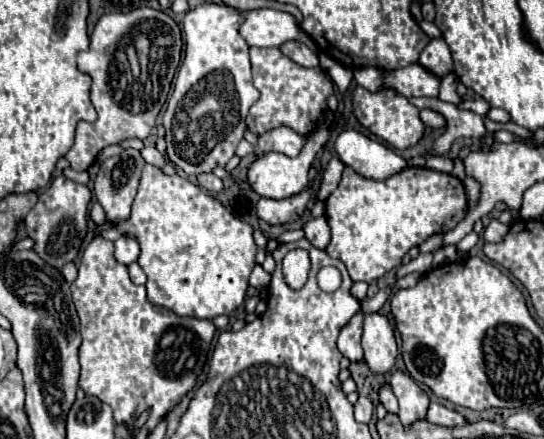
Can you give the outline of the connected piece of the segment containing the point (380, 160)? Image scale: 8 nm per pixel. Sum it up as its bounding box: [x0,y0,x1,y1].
[335,129,407,181]

